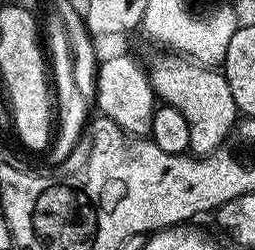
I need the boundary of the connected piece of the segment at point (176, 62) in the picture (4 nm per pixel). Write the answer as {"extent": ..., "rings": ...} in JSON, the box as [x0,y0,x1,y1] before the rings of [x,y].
{"extent":[148,52,239,156],"rings":[[[165,52],[162,55],[162,58],[154,60],[153,66],[148,67],[149,81],[153,83],[153,93],[164,105],[179,108],[179,112],[183,112],[183,116],[187,116],[187,126],[191,128],[189,150],[197,156],[209,154],[215,148],[219,148],[219,144],[223,144],[223,140],[232,132],[239,121],[235,96],[231,96],[231,84],[227,84],[225,75],[220,69],[203,66],[200,62],[178,56],[172,52]]]}

